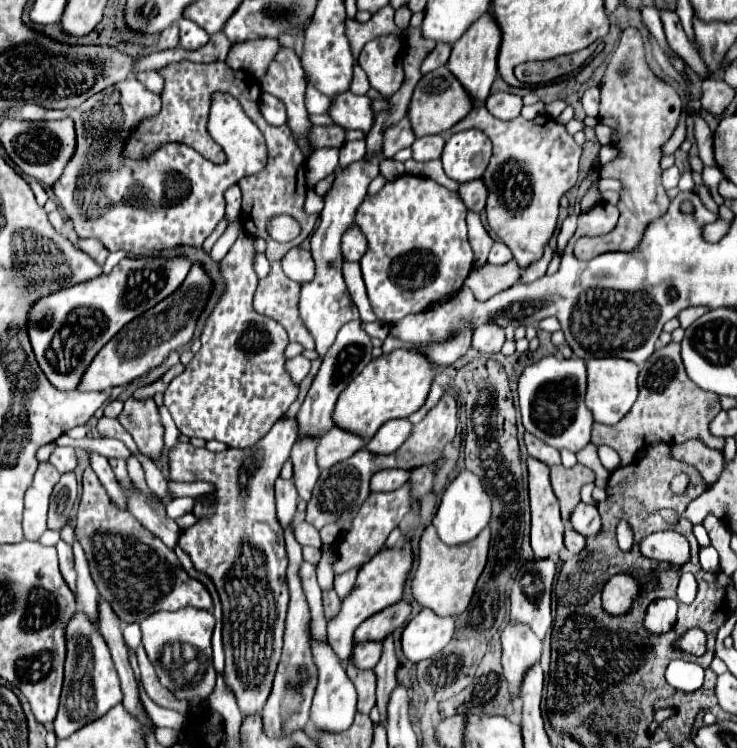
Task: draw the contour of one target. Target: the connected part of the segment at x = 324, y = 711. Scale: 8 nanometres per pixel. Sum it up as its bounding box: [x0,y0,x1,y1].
[311,640,357,732]

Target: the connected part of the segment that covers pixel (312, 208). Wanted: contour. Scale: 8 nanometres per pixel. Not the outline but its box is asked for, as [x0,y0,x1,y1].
[305,190,323,214]

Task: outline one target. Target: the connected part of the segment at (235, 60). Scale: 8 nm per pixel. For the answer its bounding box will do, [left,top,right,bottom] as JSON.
[227,38,279,76]

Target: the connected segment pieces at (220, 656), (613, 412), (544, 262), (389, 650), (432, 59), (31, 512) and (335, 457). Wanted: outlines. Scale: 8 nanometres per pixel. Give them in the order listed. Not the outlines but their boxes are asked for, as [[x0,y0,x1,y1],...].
[[213,600,225,676],[585,358,639,424],[519,246,553,283],[373,636,397,724],[421,42,451,74],[23,462,61,540],[317,426,363,470]]

